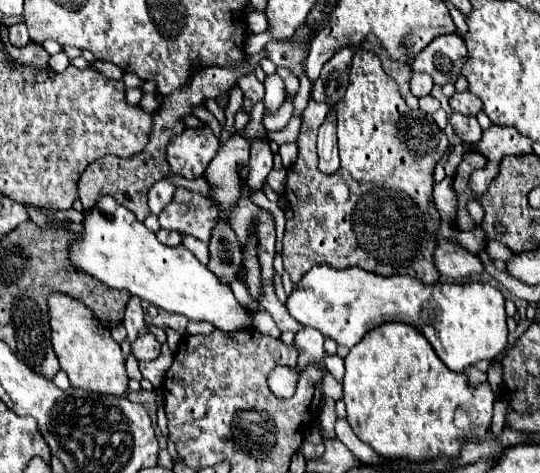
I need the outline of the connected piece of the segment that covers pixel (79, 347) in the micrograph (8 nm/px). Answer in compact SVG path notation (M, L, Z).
M52 294L50 306L50 326L52 326L52 346L60 360L60 368L68 374L74 388L96 394L124 396L128 392L128 374L120 344L112 340L110 330L98 324L96 316L80 302L64 294Z

